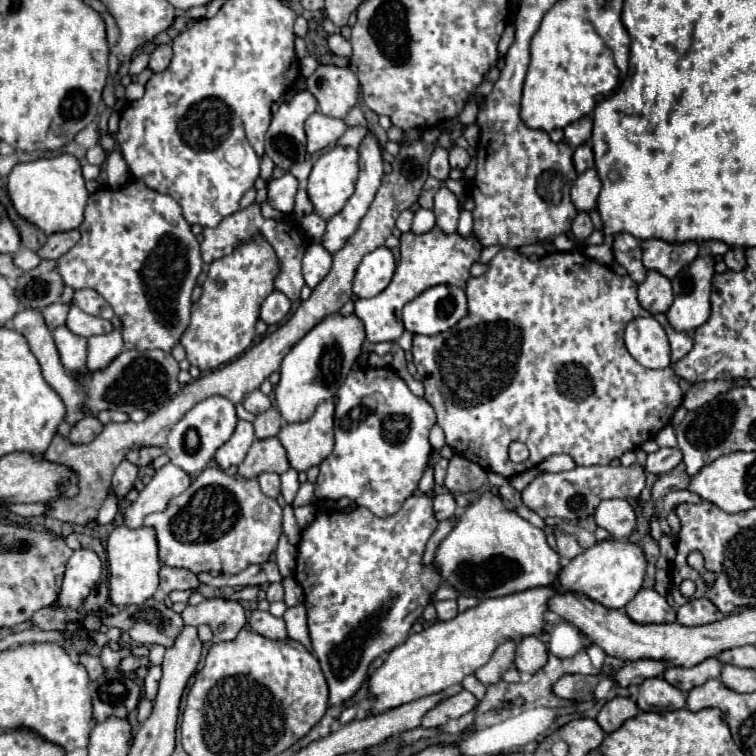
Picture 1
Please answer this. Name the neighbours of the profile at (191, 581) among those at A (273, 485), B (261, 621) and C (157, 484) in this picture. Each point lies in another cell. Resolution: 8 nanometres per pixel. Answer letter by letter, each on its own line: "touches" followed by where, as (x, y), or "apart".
A: apart
B: apart
C: apart

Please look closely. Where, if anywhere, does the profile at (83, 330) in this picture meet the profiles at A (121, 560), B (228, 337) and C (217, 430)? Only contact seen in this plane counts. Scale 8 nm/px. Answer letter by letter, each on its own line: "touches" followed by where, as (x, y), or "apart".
A: apart
B: apart
C: apart

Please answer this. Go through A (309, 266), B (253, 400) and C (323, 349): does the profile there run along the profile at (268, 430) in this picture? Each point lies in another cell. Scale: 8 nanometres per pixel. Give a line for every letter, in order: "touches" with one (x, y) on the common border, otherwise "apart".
A: apart
B: touches (264, 410)
C: touches (279, 412)

